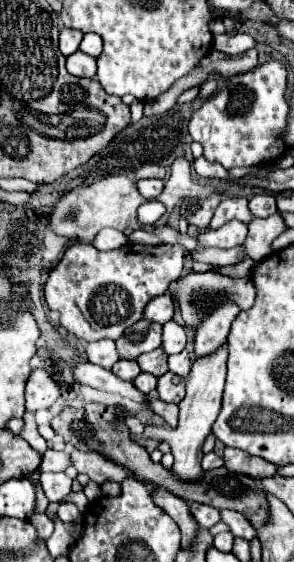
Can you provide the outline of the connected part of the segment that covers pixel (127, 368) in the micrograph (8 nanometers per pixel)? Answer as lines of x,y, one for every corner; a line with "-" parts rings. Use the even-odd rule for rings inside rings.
118,360
112,366
112,372
122,380
134,380
140,374
140,368
138,368
136,360

